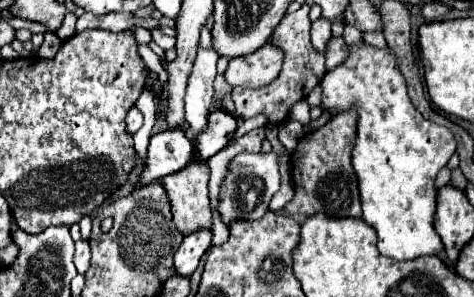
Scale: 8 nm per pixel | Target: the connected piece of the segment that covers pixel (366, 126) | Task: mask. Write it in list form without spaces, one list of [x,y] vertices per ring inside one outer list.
[[[358,45],[350,49],[350,57],[338,65],[334,71],[328,71],[322,79],[324,99],[322,109],[330,109],[332,115],[352,107],[358,107],[358,139],[354,145],[354,169],[360,181],[360,197],[362,197],[362,219],[372,225],[378,235],[378,251],[396,261],[408,261],[424,255],[440,255],[442,239],[434,229],[434,213],[436,213],[436,185],[434,179],[438,171],[448,163],[448,159],[456,151],[454,133],[448,127],[436,125],[422,117],[418,109],[412,107],[410,97],[406,93],[406,81],[398,71],[394,55],[390,49],[376,49],[372,45]]]

